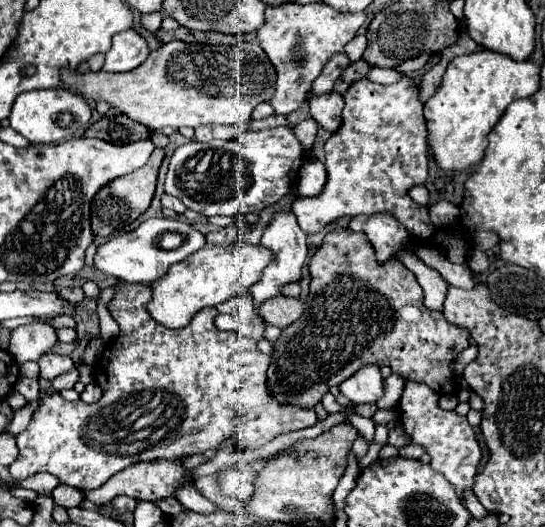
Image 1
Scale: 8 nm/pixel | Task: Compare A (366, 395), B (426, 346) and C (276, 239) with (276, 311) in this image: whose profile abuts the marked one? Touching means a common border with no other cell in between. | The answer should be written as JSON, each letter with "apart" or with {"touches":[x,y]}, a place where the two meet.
{"A":"apart","B":{"touches":[297,319]},"C":{"touches":[267,300]}}

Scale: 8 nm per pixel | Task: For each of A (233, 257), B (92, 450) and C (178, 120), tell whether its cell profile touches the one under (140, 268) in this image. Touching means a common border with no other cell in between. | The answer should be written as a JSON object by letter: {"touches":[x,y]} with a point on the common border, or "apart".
{"A":{"touches":[176,262]},"B":{"touches":[131,282]},"C":"apart"}

